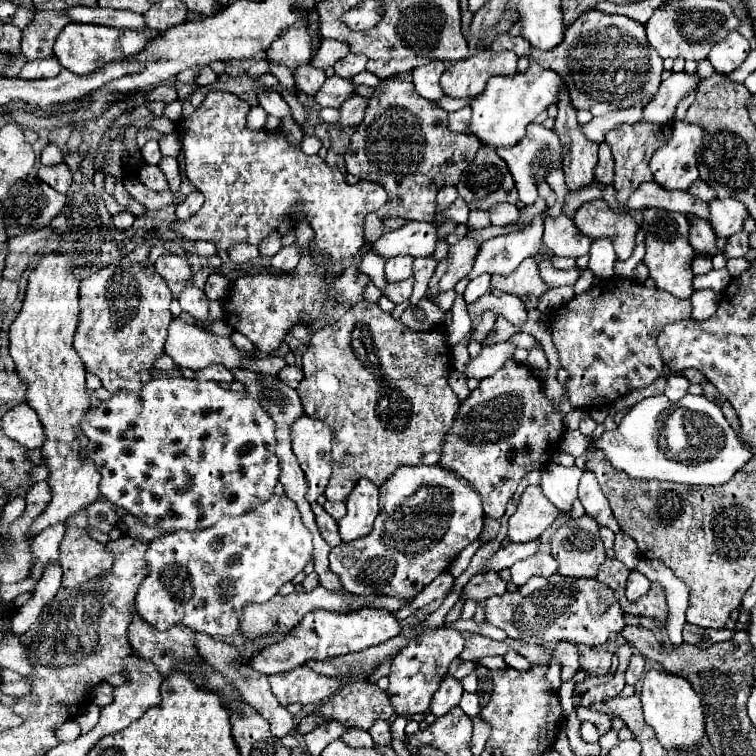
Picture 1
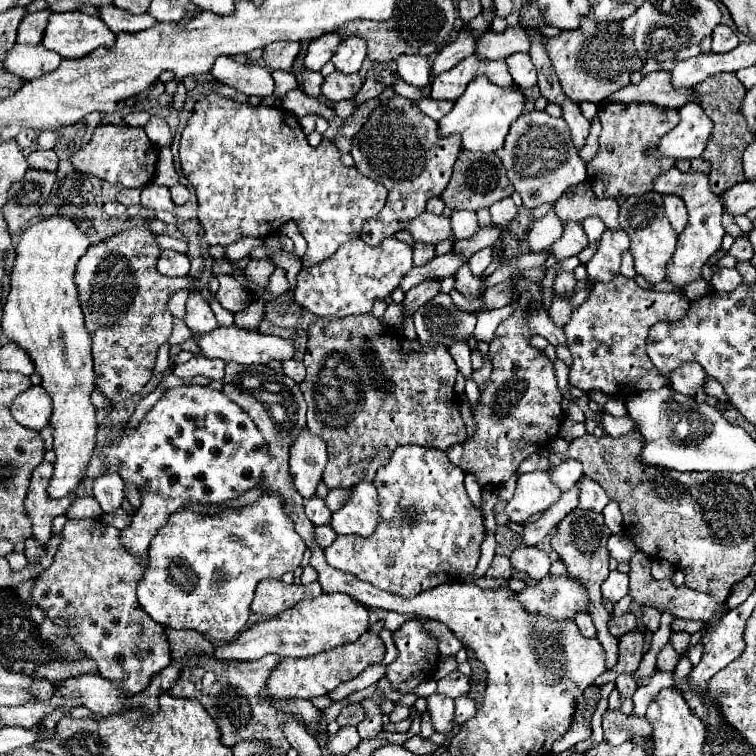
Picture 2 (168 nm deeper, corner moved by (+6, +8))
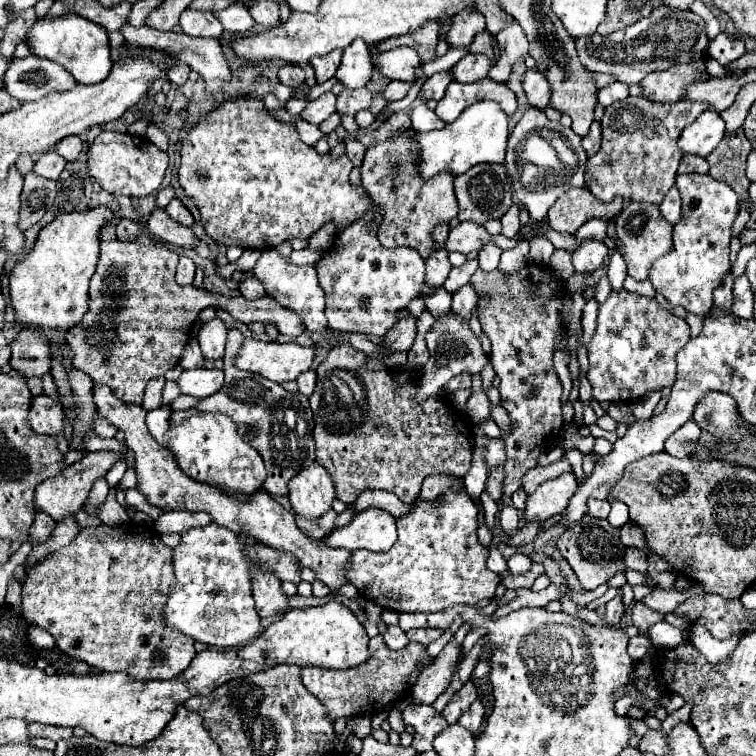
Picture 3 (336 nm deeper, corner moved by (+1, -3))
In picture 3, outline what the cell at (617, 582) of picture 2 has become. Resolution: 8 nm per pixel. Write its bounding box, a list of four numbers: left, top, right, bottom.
[605,593,625,623]

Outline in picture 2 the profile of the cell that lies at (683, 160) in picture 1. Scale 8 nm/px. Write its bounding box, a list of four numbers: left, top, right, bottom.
[658,102,712,158]

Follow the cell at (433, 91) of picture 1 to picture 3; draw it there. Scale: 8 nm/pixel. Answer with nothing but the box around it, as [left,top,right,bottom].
[371,47,421,83]

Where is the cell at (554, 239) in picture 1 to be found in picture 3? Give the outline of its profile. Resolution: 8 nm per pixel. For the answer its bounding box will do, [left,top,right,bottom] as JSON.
[571,239,607,273]

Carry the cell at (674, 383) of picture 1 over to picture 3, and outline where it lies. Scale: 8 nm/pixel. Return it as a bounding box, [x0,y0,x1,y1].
[693,391,747,443]

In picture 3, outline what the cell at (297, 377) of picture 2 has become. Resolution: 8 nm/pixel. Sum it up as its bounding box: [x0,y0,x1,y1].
[297,371,315,397]

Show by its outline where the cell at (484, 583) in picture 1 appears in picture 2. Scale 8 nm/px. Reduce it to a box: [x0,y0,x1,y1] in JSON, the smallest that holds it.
[486,556,514,578]

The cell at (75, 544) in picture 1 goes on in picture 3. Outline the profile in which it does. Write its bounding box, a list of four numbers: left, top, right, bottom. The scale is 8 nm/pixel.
[21,523,195,681]

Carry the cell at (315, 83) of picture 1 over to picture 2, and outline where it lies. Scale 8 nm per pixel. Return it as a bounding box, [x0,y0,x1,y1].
[302,72,324,98]

